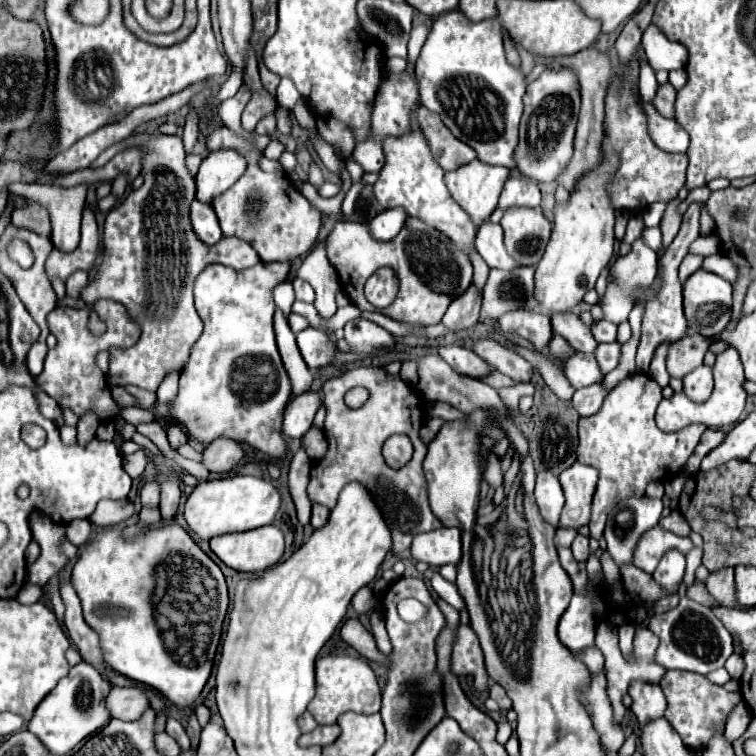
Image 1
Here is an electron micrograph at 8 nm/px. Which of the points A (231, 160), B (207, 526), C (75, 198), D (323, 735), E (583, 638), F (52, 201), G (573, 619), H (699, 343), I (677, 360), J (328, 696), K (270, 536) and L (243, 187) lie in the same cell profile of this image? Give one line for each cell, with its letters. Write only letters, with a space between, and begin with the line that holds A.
A
B
C F
D
E G
H I
J
K
L

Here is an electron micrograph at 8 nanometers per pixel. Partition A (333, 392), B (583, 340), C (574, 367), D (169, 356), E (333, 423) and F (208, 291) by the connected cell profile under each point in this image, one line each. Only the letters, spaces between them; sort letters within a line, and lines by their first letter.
A E
B
C
D
F

